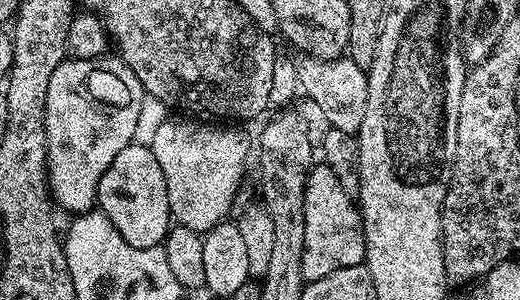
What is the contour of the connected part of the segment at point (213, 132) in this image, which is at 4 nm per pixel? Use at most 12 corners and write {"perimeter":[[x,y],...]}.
{"perimeter":[[166,118],[148,146],[179,227],[229,216],[246,171],[233,126]]}

